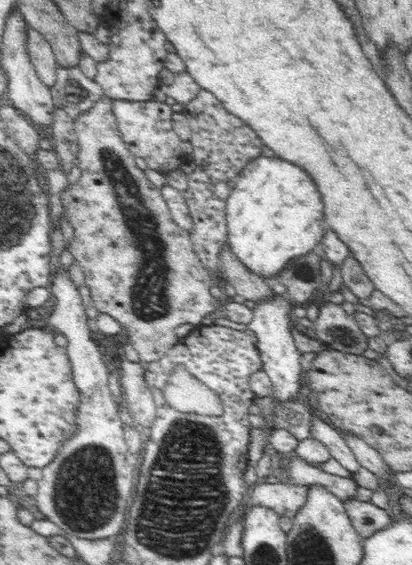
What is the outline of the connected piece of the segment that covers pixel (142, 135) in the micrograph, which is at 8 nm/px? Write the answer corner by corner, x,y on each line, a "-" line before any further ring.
113,100
113,114
116,119
116,124
124,142
128,145
129,151
137,157
142,157
149,168
155,169
155,171
165,174
172,169
171,137
173,133
173,119
171,119
172,107
165,103
159,103
157,101
143,101
143,102
131,102
123,100

